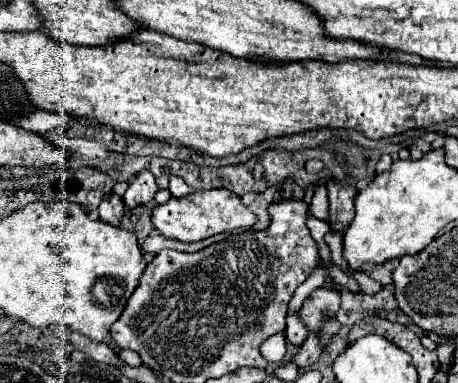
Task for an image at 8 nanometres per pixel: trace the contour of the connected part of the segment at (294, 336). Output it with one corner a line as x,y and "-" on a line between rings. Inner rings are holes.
292,313
292,315
288,317
286,339
288,339
292,345
300,347
300,345
306,341
306,337
308,337
308,333
306,333
306,329
302,329
302,323
298,321
298,313

